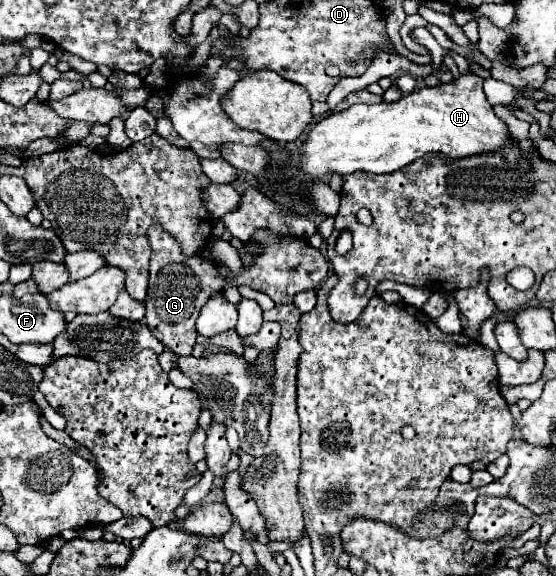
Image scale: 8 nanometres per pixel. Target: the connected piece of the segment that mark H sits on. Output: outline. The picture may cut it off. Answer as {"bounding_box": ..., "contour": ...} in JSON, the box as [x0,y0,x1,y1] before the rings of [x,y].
{"bounding_box":[300,71,510,179],"contour":[[[468,71],[450,83],[402,95],[394,103],[352,105],[342,113],[332,113],[308,131],[300,147],[300,173],[312,179],[324,179],[328,173],[348,175],[354,171],[382,175],[406,167],[428,151],[440,151],[450,159],[494,151],[510,141],[510,133],[486,101],[482,83],[484,79],[480,75]]]}

